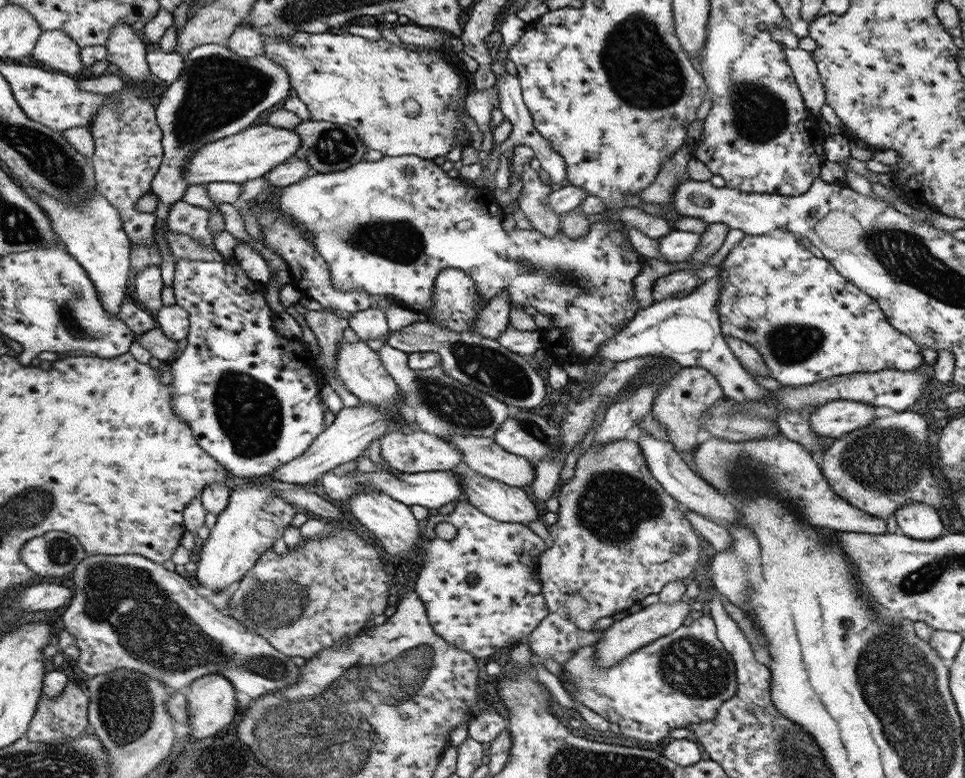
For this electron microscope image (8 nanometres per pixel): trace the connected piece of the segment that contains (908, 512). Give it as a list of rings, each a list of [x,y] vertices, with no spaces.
[[[907,502],[895,512],[899,532],[918,540],[939,538],[946,531],[936,511],[925,502]]]

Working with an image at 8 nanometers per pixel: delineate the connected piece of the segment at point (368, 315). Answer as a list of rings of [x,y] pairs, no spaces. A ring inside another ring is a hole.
[[[380,297],[370,309],[351,314],[348,317],[349,328],[357,334],[360,341],[368,343],[369,340],[386,341],[390,334],[387,324],[386,310],[392,307],[403,306],[393,297]]]

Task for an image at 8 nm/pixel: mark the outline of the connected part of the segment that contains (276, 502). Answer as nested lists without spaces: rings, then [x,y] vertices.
[[[246,482],[231,492],[227,507],[217,515],[216,525],[210,530],[197,563],[196,578],[215,592],[224,590],[232,582],[243,578],[272,544],[282,538],[290,526],[296,510],[272,487],[262,483]]]

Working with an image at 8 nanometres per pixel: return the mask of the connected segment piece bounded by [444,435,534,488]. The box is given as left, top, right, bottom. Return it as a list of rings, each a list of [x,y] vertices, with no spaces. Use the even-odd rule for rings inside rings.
[[[448,435],[444,438],[448,442],[455,444],[457,449],[462,453],[462,460],[474,472],[479,472],[482,476],[499,480],[513,487],[526,486],[534,480],[534,467],[529,460],[522,456],[512,454],[504,450],[492,437],[475,437],[462,435]]]

